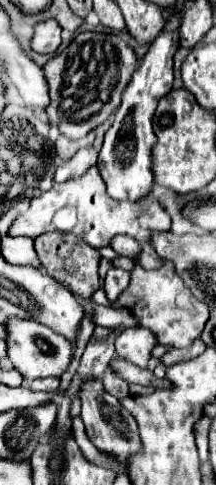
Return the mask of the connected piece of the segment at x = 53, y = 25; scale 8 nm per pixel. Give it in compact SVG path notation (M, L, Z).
M47 19L35 25L35 35L31 39L31 47L37 53L55 53L61 45L61 27L57 21Z

